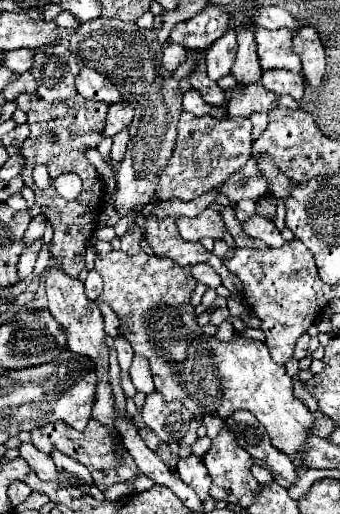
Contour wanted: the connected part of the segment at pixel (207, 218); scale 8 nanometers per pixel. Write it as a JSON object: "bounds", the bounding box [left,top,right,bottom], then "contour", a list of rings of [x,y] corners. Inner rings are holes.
{"bounds":[177,208,227,240],"contour":[[[207,208],[201,212],[197,218],[181,218],[177,220],[179,234],[183,240],[201,240],[201,238],[213,238],[213,240],[223,240],[227,226],[221,218],[219,212],[213,208]]]}

